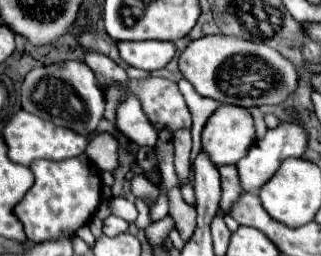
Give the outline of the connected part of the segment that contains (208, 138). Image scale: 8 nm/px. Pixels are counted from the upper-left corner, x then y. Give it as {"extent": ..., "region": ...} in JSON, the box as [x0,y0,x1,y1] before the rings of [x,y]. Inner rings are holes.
{"extent":[203,104,255,166],"region":[[[221,104],[203,128],[203,150],[215,166],[237,164],[255,142],[255,124],[247,108]]]}

